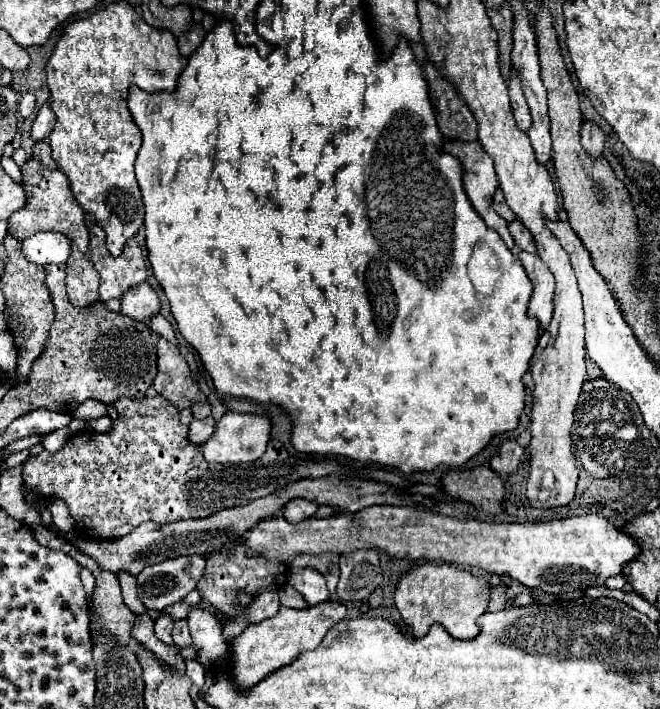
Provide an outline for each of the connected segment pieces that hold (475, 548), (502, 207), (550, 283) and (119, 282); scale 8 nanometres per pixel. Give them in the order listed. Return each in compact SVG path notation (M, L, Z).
M369 506L355 514L335 514L329 518L309 518L301 524L289 524L285 518L259 522L255 528L245 532L247 555L263 556L267 560L277 560L281 564L289 564L297 554L345 554L353 550L383 550L393 558L409 558L409 560L445 560L465 568L479 568L489 574L509 574L513 580L521 582L527 588L541 588L549 594L583 590L589 586L601 586L609 576L617 576L625 562L633 560L639 552L635 540L617 530L607 518L599 514L587 516L571 516L563 520L551 522L491 522L481 524L483 520L459 520L443 514L433 514L423 508L395 508L395 506Z
M497 188L497 192L495 192L495 196L493 196L493 208L495 208L495 212L501 216L501 218L505 218L507 222L511 222L513 218L517 218L509 208L507 208L507 204L505 204L505 200L503 200L503 192Z
M519 252L519 260L523 262L523 268L525 268L525 272L533 284L533 296L529 302L529 316L537 318L541 328L547 330L549 320L553 318L555 278L537 254Z
M93 224L89 228L89 244L91 244L91 260L101 274L99 284L101 302L121 298L129 288L145 282L147 270L135 236L127 240L123 254L115 258L109 256L109 250L105 248L105 230L99 224Z

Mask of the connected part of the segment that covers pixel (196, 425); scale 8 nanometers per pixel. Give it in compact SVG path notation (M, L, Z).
M213 416L205 418L205 420L193 420L189 426L189 442L193 444L205 444L205 440L209 440L209 436L215 432L215 420Z

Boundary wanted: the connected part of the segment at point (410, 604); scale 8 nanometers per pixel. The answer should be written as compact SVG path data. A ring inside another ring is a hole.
M417 564L405 576L401 576L395 590L395 606L413 636L425 636L429 626L439 622L455 638L475 638L479 634L475 620L487 610L487 604L487 580L471 574L469 570L457 570L449 564Z

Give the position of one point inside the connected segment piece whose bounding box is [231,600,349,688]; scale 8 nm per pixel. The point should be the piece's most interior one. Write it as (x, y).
(261, 648)

